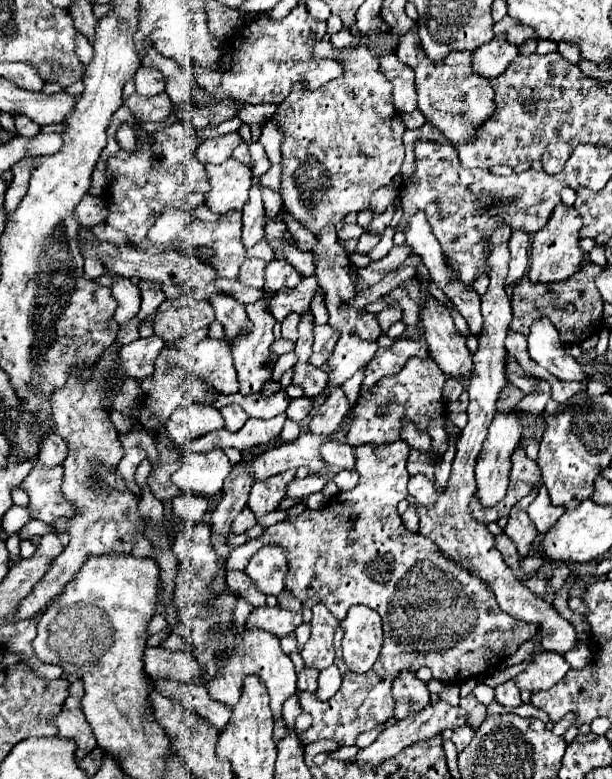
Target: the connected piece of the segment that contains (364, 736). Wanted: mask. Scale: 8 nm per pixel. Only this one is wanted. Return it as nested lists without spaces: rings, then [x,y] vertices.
[[[393,717],[388,721],[386,721],[385,723],[378,725],[376,728],[373,728],[372,730],[361,733],[357,737],[355,745],[358,747],[358,749],[368,747],[370,744],[372,744],[372,742],[374,742],[374,740],[376,740],[376,738],[382,731],[395,725],[397,722],[398,720]]]

